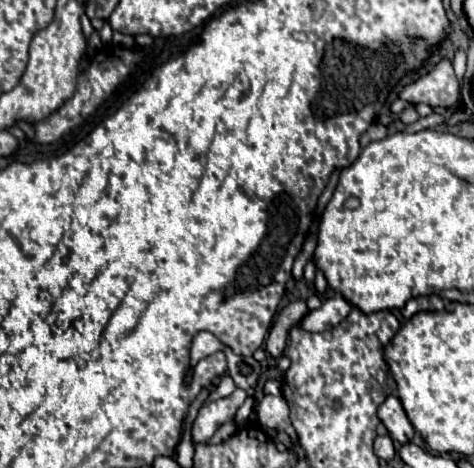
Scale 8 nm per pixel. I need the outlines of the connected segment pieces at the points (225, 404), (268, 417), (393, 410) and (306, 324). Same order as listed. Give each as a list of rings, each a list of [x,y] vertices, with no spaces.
[[[237,389],[231,397],[225,399],[217,399],[217,401],[209,401],[199,409],[199,415],[193,423],[191,435],[195,443],[207,443],[213,433],[223,425],[233,421],[235,411],[239,409],[239,405],[243,405],[243,401],[247,399],[247,393]]]
[[[265,395],[259,405],[257,405],[257,415],[259,415],[259,423],[265,429],[281,429],[285,431],[292,440],[292,446],[296,444],[297,435],[291,425],[289,425],[289,407],[287,401],[281,395]]]
[[[395,395],[387,397],[387,401],[379,407],[377,415],[379,415],[381,423],[387,427],[391,439],[395,439],[399,443],[409,443],[413,439],[415,429],[413,429],[411,421],[407,419],[401,401]]]
[[[335,295],[335,297],[327,299],[327,301],[323,301],[323,305],[319,309],[309,311],[301,319],[299,327],[309,331],[309,333],[321,333],[321,331],[331,329],[337,323],[341,323],[347,317],[349,311],[351,311],[351,305],[341,295]]]

